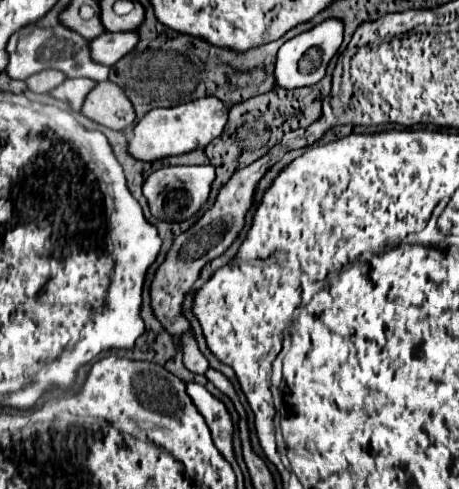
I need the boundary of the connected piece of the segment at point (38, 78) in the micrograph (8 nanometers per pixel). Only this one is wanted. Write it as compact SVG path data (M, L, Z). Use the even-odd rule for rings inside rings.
M45 69L45 71L35 73L35 75L31 75L29 79L25 79L25 83L27 83L29 91L33 91L33 93L49 93L49 91L53 91L57 85L61 85L63 79L65 79L63 73Z

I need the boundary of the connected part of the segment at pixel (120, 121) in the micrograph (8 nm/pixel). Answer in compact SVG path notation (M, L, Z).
M111 81L97 83L95 89L89 91L81 115L115 131L123 131L135 121L135 111L131 109L127 95L117 85L111 85Z

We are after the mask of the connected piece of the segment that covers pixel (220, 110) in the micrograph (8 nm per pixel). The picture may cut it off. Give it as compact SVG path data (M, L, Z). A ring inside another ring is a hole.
M205 97L199 101L189 101L169 109L151 109L135 127L133 137L127 141L127 151L137 161L157 161L171 155L189 153L193 149L209 145L221 135L227 123L227 107L215 97Z

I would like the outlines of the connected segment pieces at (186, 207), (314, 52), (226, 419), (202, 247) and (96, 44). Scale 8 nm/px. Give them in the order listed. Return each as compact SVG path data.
M211 165L161 167L147 177L143 185L143 195L149 203L149 211L153 217L161 221L183 221L185 217L195 215L199 207L207 201L213 179L215 179L215 169Z
M327 19L321 25L313 27L311 31L301 33L291 41L283 43L275 63L275 85L281 89L299 89L319 83L325 75L331 57L341 47L341 41L343 41L343 23L339 19Z
M193 381L187 383L187 395L191 397L197 411L205 417L213 443L219 449L219 453L229 463L233 463L233 447L231 447L233 423L231 423L231 415L227 413L225 405L219 399L215 399L205 387L201 387L199 383L193 383Z
M269 151L265 157L233 173L233 177L219 189L213 207L207 209L185 233L175 237L171 249L167 251L165 261L155 271L155 277L149 287L153 315L163 325L165 331L167 329L189 329L187 319L181 315L181 301L185 297L185 291L189 291L193 283L199 279L199 271L203 269L203 265L219 257L237 239L237 233L243 229L243 223L245 223L245 213L249 211L253 203L253 189L271 165L273 165L273 159Z
M103 33L89 41L91 61L111 67L135 47L135 41L137 33Z

